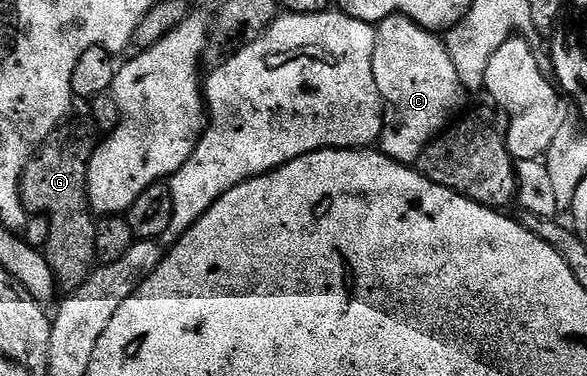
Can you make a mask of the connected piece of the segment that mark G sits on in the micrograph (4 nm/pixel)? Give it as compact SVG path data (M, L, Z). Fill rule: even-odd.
M62 123L44 144L37 150L37 155L29 161L25 172L21 175L21 200L26 209L33 214L44 214L49 218L49 237L43 249L45 260L51 266L54 281L61 284L65 290L79 287L89 275L92 274L98 263L95 250L95 230L98 217L89 205L89 163L95 151L94 129L88 123L69 124Z

